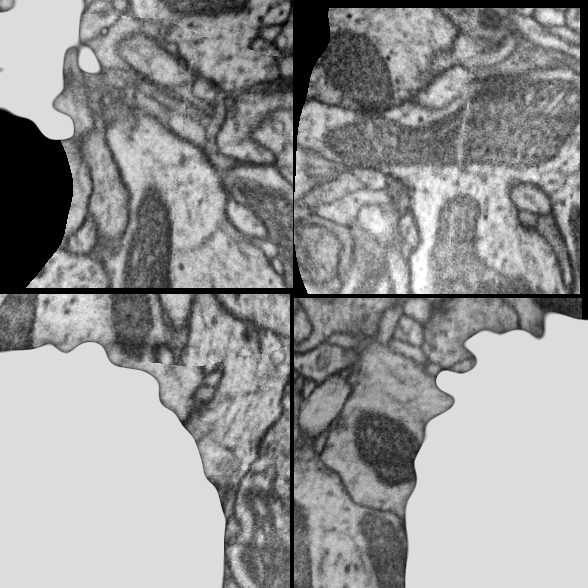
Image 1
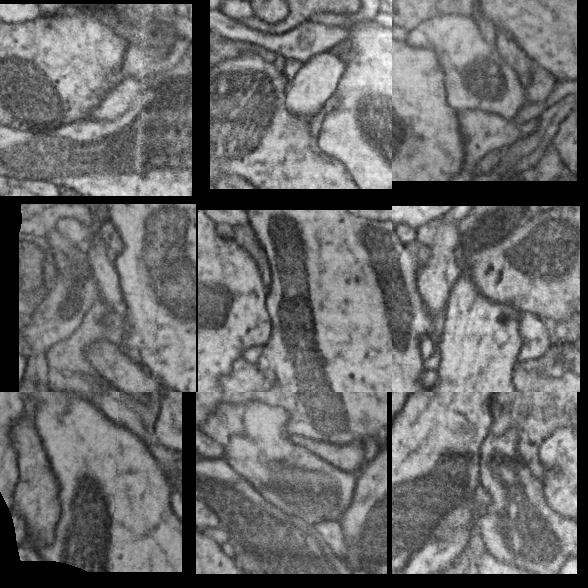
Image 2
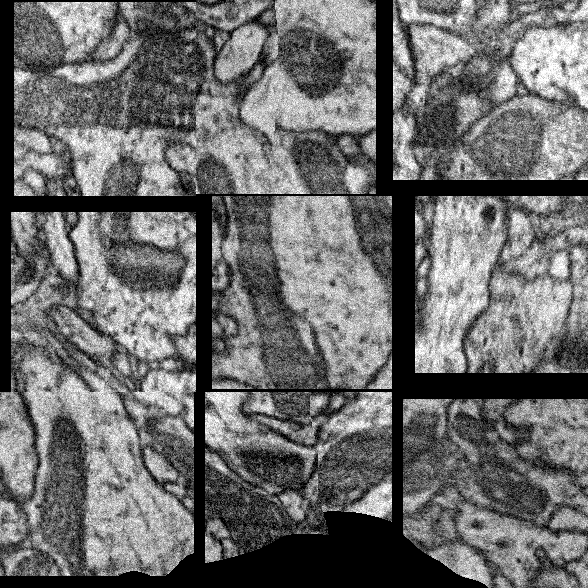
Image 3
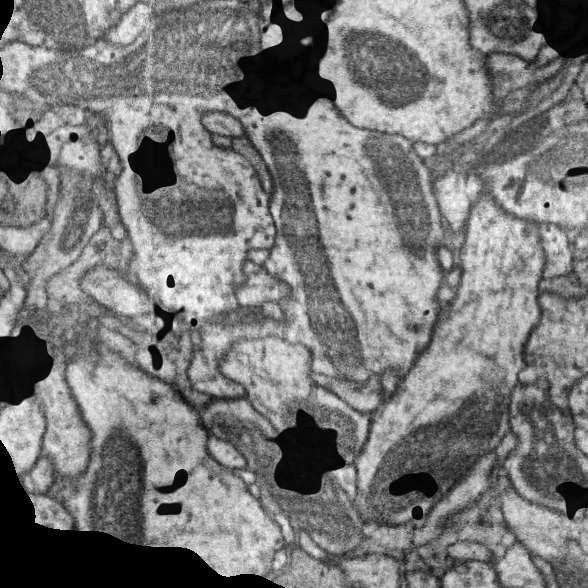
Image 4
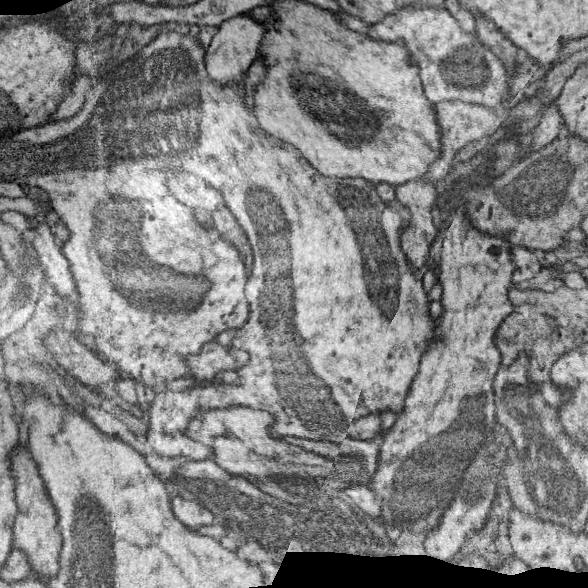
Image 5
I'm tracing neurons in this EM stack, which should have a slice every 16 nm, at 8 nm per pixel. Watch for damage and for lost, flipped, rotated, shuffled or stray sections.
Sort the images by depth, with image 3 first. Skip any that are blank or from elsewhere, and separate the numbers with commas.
3, 5, 2, 1, 4

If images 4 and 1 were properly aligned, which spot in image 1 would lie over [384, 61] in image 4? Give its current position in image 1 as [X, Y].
[385, 441]

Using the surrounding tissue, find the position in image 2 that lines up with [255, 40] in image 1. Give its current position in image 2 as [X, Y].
[236, 359]

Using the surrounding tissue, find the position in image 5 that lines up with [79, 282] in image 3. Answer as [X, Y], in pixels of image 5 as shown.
[78, 302]

